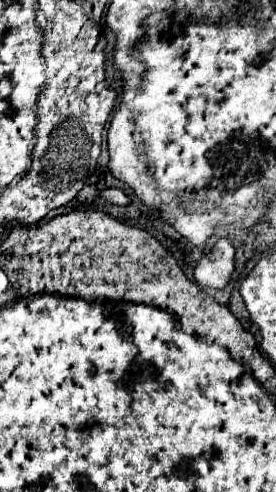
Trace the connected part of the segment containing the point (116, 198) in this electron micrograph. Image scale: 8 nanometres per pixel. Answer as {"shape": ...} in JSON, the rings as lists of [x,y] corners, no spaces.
{"shape":[[[118,188],[102,190],[102,192],[100,192],[100,198],[106,200],[106,202],[112,202],[112,204],[120,204],[120,206],[128,204],[128,196],[126,196],[122,190],[118,190]]]}

